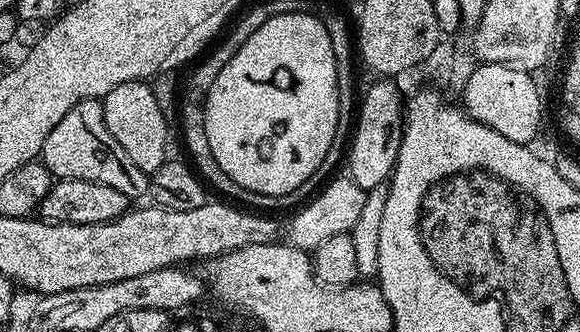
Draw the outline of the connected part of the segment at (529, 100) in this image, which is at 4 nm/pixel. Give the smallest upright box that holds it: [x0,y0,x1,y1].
[462,62,544,144]

